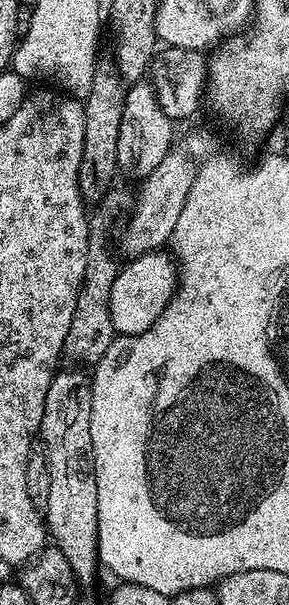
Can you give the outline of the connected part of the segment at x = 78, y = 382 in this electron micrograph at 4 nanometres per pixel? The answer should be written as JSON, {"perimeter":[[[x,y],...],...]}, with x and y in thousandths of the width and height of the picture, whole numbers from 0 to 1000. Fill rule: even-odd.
{"perimeter":[[[246,612],[260,615],[194,613],[190,623],[170,631],[170,651],[156,651],[156,678],[145,679],[145,698],[135,706],[135,724],[145,734],[149,749],[159,757],[159,767],[170,770],[170,812],[166,828],[149,841],[152,864],[163,869],[163,881],[180,901],[211,909],[225,926],[239,931],[242,942],[260,952],[263,964],[280,970],[315,967],[329,959],[329,949],[343,944],[343,904],[336,902],[336,800],[329,787],[325,760],[315,755],[318,747],[318,717],[311,716],[308,693],[318,684],[315,678],[315,630],[304,617],[287,612]]]}

